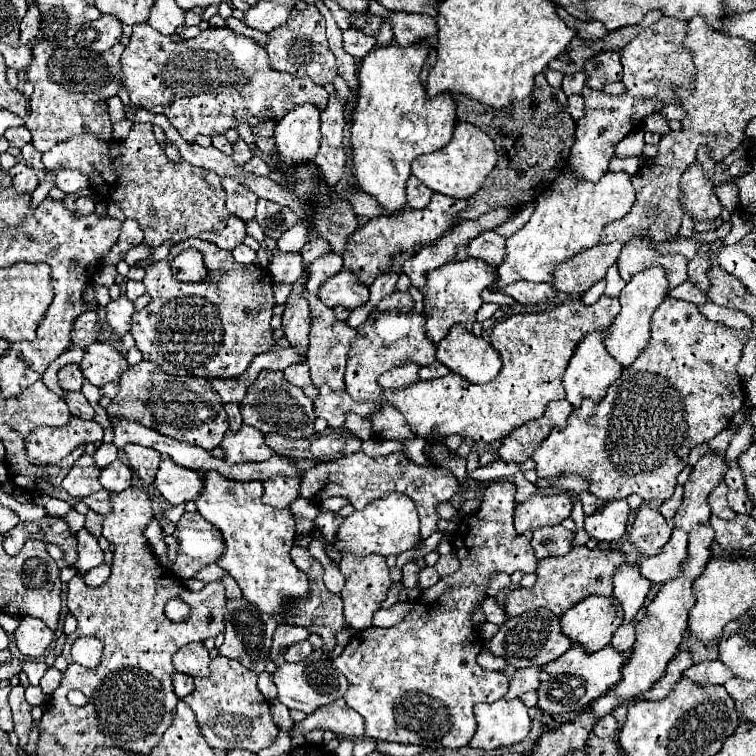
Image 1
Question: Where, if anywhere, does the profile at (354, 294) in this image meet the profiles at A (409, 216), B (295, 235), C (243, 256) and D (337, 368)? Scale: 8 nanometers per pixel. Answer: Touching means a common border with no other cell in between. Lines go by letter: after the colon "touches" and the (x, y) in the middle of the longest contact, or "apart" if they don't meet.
A: touches (356, 277)
B: apart
C: apart
D: touches (323, 303)

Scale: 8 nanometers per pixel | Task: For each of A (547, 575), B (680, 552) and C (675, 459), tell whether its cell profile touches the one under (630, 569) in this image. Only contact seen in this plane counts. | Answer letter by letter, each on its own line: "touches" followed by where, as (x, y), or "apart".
A: touches (612, 577)
B: touches (643, 575)
C: apart

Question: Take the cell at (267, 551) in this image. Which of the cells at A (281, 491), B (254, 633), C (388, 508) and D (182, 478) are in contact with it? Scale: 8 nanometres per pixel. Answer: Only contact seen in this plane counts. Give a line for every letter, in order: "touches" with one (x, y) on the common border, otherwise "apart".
A: touches (269, 504)
B: touches (259, 609)
C: apart
D: touches (203, 487)

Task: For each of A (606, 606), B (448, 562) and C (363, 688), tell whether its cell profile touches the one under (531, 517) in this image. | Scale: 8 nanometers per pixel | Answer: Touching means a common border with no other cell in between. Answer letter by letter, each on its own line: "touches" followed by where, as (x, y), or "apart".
A: apart
B: apart
C: touches (514, 526)

